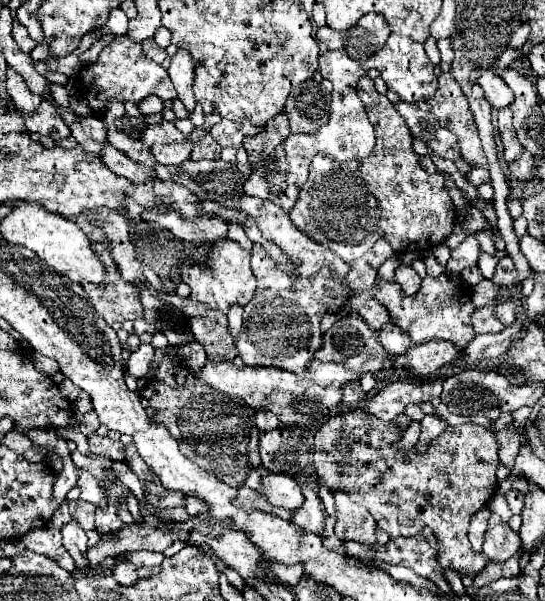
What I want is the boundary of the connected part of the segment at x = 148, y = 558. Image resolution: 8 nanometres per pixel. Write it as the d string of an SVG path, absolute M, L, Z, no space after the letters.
M139 550L135 552L125 552L116 557L117 561L121 561L123 559L131 559L133 564L139 567L158 567L164 560L164 555L157 552L150 552L145 550Z

